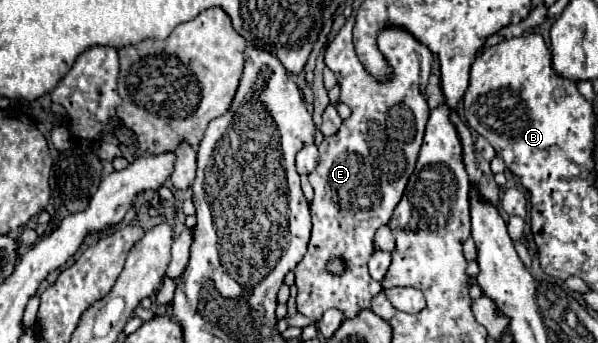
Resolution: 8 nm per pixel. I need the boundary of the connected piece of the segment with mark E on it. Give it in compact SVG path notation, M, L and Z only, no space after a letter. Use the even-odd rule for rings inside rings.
M350 18L326 48L326 66L336 74L340 102L350 106L352 116L342 122L334 136L324 138L318 146L320 162L308 176L314 188L314 200L310 204L312 238L306 256L294 272L298 312L312 322L318 322L330 308L338 308L346 318L354 318L358 312L370 308L372 298L382 290L380 282L368 274L368 258L374 254L374 234L390 222L404 194L430 114L420 92L420 50L422 44L416 38L396 28L396 66L392 66L392 82L384 82L376 80L360 64L352 42ZM334 258L344 260L346 268L342 274L328 270Z

